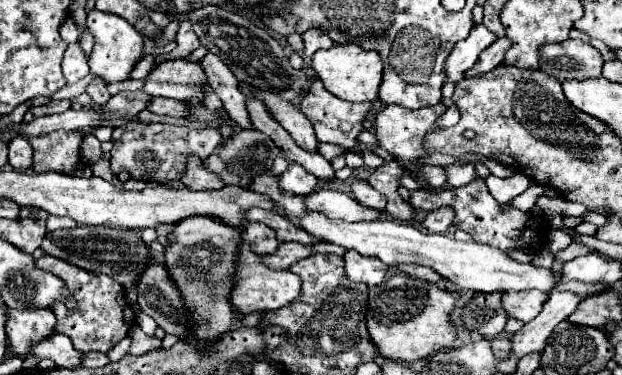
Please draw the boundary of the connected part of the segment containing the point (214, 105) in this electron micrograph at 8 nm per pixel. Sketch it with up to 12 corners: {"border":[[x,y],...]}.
{"border":[[207,83],[203,103],[210,111],[223,107],[219,97]]}

